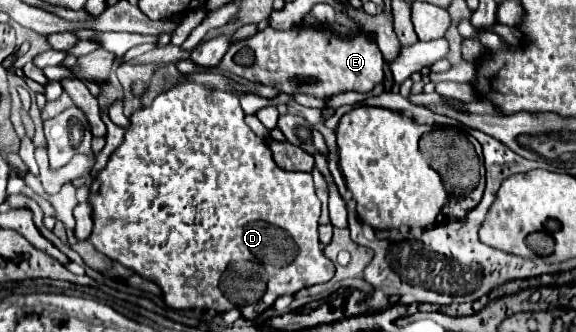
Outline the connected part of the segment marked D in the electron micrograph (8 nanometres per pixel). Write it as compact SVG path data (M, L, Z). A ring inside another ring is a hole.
M193 82L181 84L173 90L157 96L149 108L141 108L131 116L131 126L125 132L123 144L111 154L107 166L97 174L97 178L91 186L89 202L93 204L93 222L95 222L93 232L89 236L91 244L107 258L111 258L127 268L133 268L145 280L155 282L163 292L165 304L171 308L177 308L177 310L199 308L199 310L215 310L221 314L225 310L223 296L227 296L227 300L231 300L231 304L235 304L237 308L255 306L257 312L263 312L269 306L273 306L273 302L279 296L293 296L301 288L329 282L335 274L335 264L323 254L323 246L321 246L319 234L317 234L321 202L315 194L311 174L287 172L287 170L279 168L271 156L267 142L263 138L255 136L243 118L245 118L245 112L241 110L237 96L221 92L221 90L209 92L201 84L193 84ZM237 264L245 264L245 274L233 274L231 280L223 282L223 292L221 292L221 288L219 288L221 276L229 270L229 266L237 266Z

